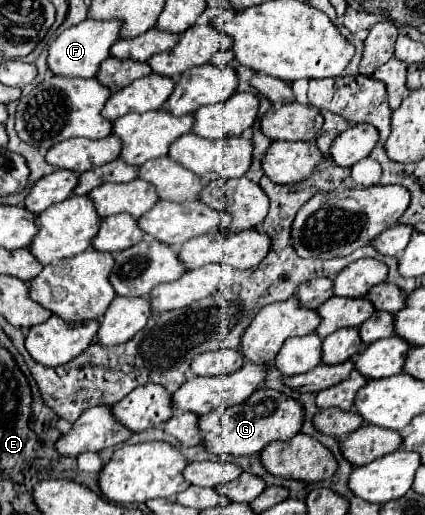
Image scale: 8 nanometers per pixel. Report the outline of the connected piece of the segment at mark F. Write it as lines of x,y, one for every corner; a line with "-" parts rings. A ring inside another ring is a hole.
86,18
80,24
64,30
54,40
54,44
50,46
48,66
58,76
78,76
78,78
96,76
96,68
100,68
102,60
110,56
110,48
118,38
120,38
120,20
92,20
92,18

